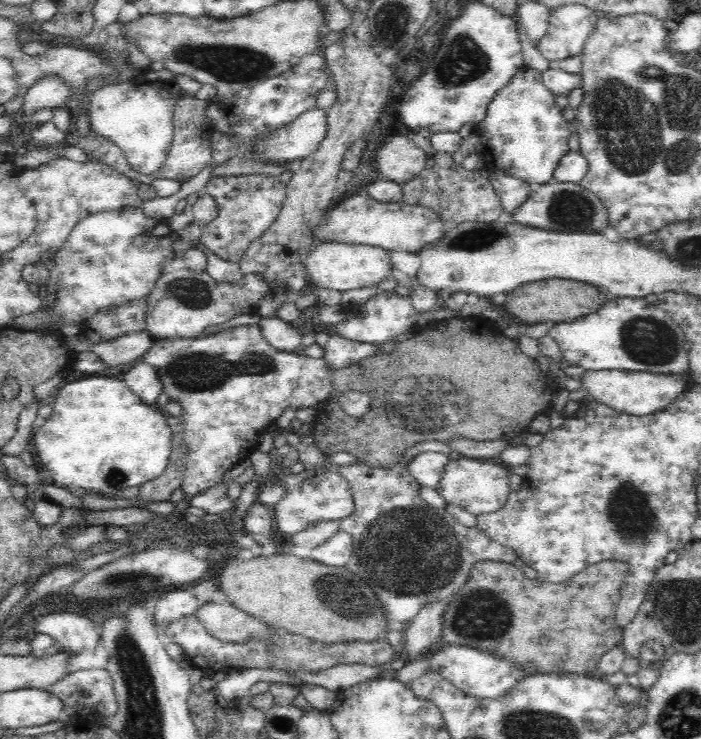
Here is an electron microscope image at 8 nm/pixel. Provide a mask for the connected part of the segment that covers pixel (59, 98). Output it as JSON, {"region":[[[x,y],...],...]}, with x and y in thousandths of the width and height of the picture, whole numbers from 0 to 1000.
{"region":[[[66,103],[34,129],[29,160],[40,165],[54,149],[94,145],[100,139],[98,116],[78,103]]]}

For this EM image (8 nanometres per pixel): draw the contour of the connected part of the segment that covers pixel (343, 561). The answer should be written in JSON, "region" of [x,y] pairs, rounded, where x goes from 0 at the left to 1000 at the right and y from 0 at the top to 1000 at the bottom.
{"region":[[[479,719],[462,736],[454,737],[441,752],[448,760],[471,769],[491,769],[502,752],[501,725]]]}

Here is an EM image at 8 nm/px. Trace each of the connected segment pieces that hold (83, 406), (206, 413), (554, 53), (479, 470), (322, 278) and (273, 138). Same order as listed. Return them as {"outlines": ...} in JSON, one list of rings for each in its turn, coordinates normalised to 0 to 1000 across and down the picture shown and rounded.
{"outlines":[[[[150,509],[114,512],[88,520],[74,536],[71,547],[74,560],[70,560],[71,563],[61,578],[49,583],[44,599],[47,601],[49,609],[51,609],[54,622],[60,625],[61,631],[66,631],[66,636],[71,639],[71,647],[74,647],[76,655],[81,659],[93,659],[98,662],[114,658],[114,660],[130,660],[134,664],[147,663],[160,666],[164,662],[174,659],[198,659],[203,654],[221,648],[234,636],[244,613],[244,606],[247,605],[247,601],[244,599],[243,578],[237,572],[237,563],[231,563],[227,551],[225,558],[223,558],[223,555],[217,555],[211,547],[203,547],[203,543],[194,539],[194,535],[180,522],[178,517],[174,517],[174,514],[151,512]]],[[[344,440],[337,442],[320,444],[295,453],[285,453],[275,459],[223,459],[220,465],[213,471],[211,476],[205,479],[200,486],[188,490],[191,491],[203,488],[211,491],[217,498],[224,501],[227,516],[230,517],[233,530],[240,533],[245,543],[254,544],[260,551],[260,563],[262,568],[262,585],[265,599],[265,625],[261,644],[260,660],[264,663],[267,674],[282,671],[290,667],[295,660],[300,660],[304,655],[314,652],[320,647],[322,639],[328,639],[331,633],[340,631],[342,625],[368,609],[371,604],[371,593],[381,587],[381,582],[385,576],[392,576],[395,568],[408,558],[411,552],[419,552],[424,555],[437,555],[437,552],[449,553],[456,545],[461,545],[472,535],[472,505],[476,502],[471,498],[468,490],[461,483],[442,483],[431,478],[429,472],[425,475],[398,475],[388,471],[377,457],[374,457],[368,440]]],[[[806,5],[783,12],[779,46],[766,68],[789,87],[829,74],[860,23],[856,15],[832,5]]],[[[655,618],[653,622],[641,622],[636,639],[628,650],[623,663],[639,683],[659,687],[673,696],[690,697],[716,687],[729,667],[729,639],[723,632],[702,628],[695,621],[675,621]]],[[[485,323],[455,327],[438,344],[432,359],[438,380],[444,387],[482,392],[482,395],[539,384],[551,379],[551,373],[556,375],[556,363],[559,363],[555,340],[551,337],[526,330],[485,326]]],[[[447,146],[432,152],[399,177],[367,194],[367,206],[384,221],[421,219],[447,210],[468,180],[468,152]]]]}

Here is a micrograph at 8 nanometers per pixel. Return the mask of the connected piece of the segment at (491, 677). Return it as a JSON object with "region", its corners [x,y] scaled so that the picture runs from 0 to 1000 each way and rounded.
{"region":[[[639,874],[633,880],[615,882],[613,890],[613,907],[628,911],[655,935],[682,946],[709,946],[710,942],[719,942],[728,931],[733,931],[733,926],[739,926],[748,917],[745,912],[749,912],[722,893],[665,874]]]}

